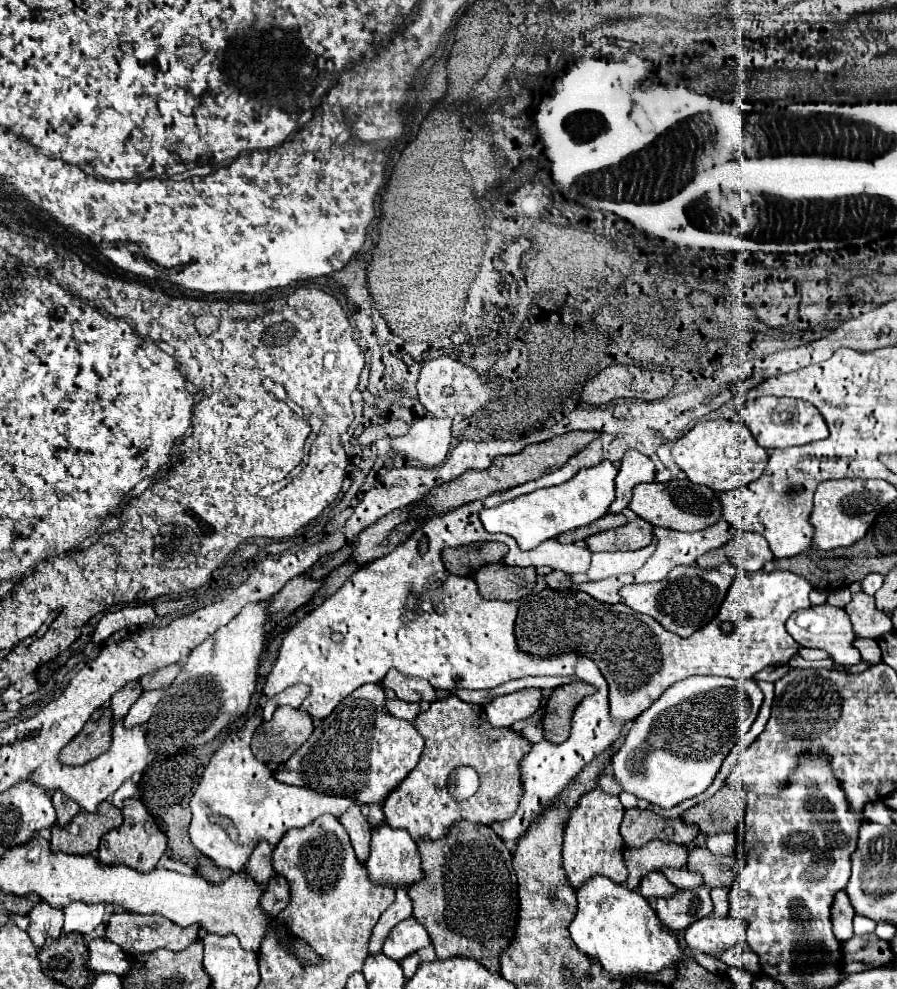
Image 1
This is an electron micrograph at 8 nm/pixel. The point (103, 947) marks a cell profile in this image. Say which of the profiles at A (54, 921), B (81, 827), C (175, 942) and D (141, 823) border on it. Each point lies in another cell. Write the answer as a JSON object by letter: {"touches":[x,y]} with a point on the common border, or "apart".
{"A":"apart","B":"apart","C":{"touches":[119,946]},"D":"apart"}

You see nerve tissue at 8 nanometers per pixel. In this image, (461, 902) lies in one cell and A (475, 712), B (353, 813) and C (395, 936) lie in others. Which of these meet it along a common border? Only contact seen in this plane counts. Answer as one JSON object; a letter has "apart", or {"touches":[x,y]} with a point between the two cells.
{"A":{"touches":[453,828]},"B":"apart","C":{"touches":[424,927]}}

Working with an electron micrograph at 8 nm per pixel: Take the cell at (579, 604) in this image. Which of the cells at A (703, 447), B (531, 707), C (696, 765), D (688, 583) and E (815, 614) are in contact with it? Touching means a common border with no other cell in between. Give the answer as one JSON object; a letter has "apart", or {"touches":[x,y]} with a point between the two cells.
{"A":"apart","B":"apart","C":{"touches":[687,677]},"D":{"touches":[672,631]},"E":{"touches":[788,631]}}

